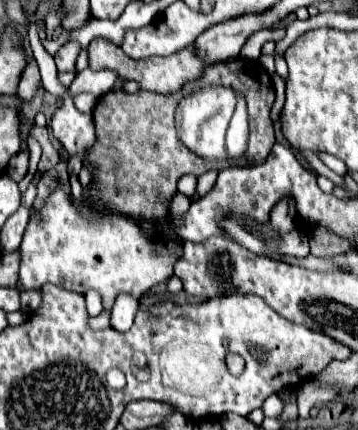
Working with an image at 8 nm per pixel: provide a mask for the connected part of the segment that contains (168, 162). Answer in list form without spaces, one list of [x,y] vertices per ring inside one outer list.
[[[110,91],[98,99],[96,109],[94,109],[96,143],[92,145],[84,161],[86,167],[90,167],[90,163],[98,167],[94,181],[90,183],[90,197],[96,197],[100,205],[112,211],[120,211],[122,215],[134,215],[140,221],[158,223],[168,217],[168,203],[176,195],[176,183],[182,175],[202,175],[210,169],[220,171],[224,167],[224,163],[220,161],[208,161],[194,155],[178,139],[178,133],[174,127],[174,111],[182,97],[184,97],[182,91],[176,95],[158,95],[152,91],[138,91],[130,95],[124,91]]]

